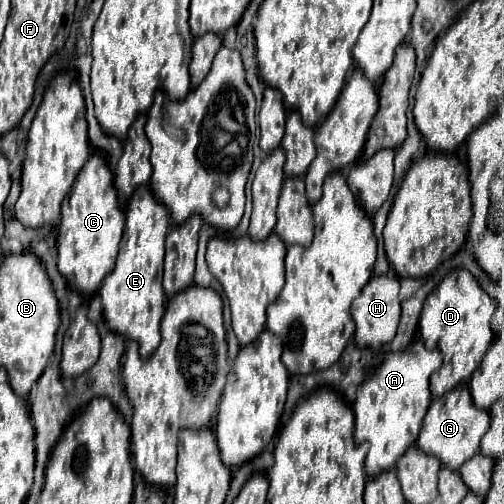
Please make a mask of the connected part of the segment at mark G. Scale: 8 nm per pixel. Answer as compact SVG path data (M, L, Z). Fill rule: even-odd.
M457 385L455 389L447 391L443 395L443 401L445 403L441 403L441 397L433 399L431 407L427 409L417 445L425 453L433 453L435 457L439 457L441 463L447 465L449 469L459 469L469 457L473 457L479 451L479 441L481 441L483 433L489 429L491 415L489 415L489 411L475 407L467 385ZM435 401L437 401L437 405L433 405Z

